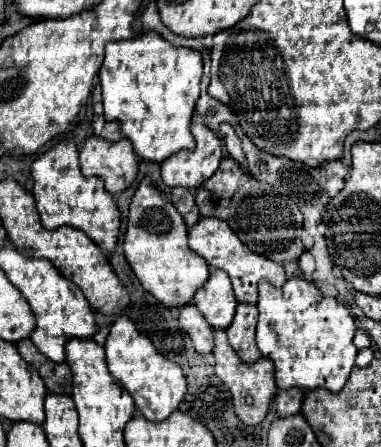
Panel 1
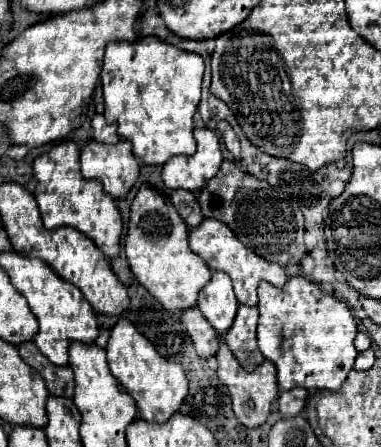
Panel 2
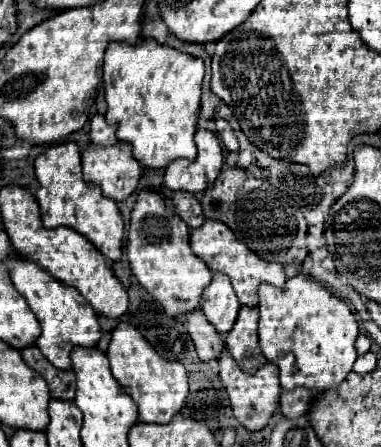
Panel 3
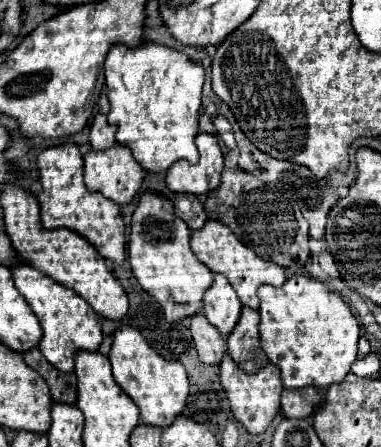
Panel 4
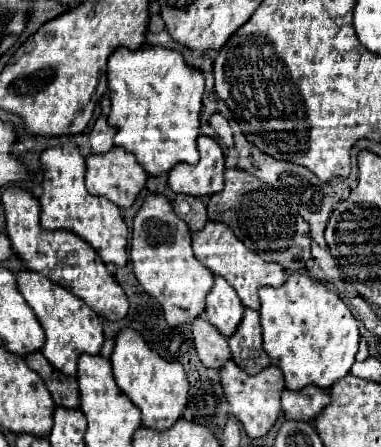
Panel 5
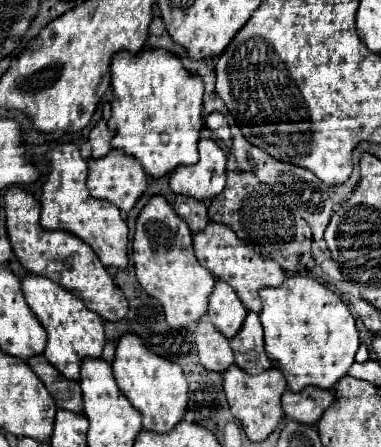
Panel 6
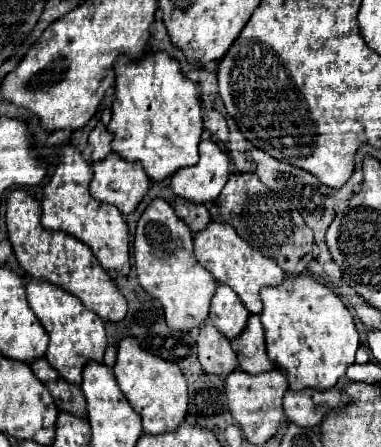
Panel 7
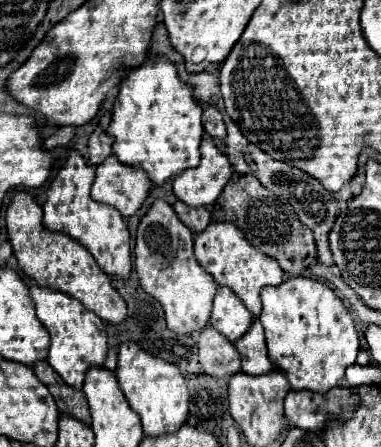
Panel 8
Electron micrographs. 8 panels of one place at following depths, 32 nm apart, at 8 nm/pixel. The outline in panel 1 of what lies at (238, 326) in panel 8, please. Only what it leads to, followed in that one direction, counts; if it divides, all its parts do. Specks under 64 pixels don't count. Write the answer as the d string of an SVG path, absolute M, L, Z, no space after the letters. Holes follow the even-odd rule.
M212 270L208 282L196 292L194 304L212 328L226 330L232 324L238 306L228 274L222 270Z

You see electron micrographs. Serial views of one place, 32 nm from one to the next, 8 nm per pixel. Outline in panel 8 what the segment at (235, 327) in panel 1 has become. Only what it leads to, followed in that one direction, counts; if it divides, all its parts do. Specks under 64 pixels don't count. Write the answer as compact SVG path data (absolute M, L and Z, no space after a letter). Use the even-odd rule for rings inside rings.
M256 318L252 328L242 336L240 340L234 342L236 350L242 356L242 370L250 376L262 376L274 370L274 364L268 358L266 350L266 340L264 340L264 328L260 320Z

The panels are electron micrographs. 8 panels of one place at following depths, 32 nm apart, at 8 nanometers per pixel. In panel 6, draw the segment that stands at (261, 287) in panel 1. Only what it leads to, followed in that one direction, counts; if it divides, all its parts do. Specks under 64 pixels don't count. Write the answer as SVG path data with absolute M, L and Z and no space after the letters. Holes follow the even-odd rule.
M294 274L276 288L262 288L260 298L264 304L260 322L264 326L266 354L282 370L290 390L296 392L306 386L328 390L346 376L360 340L356 320L338 294L310 276Z

